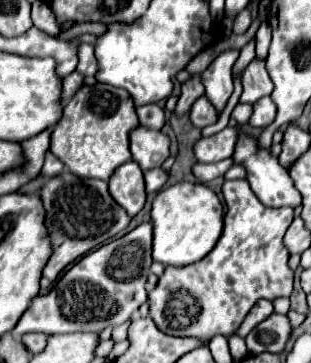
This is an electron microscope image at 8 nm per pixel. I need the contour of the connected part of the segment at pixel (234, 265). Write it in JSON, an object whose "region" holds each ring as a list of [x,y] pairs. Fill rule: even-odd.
{"region":[[[229,180],[223,184],[223,198],[227,202],[227,212],[223,216],[223,234],[215,248],[199,262],[189,266],[165,266],[165,274],[159,278],[155,290],[149,292],[149,316],[157,328],[169,336],[191,336],[209,344],[217,334],[231,336],[241,326],[247,312],[261,298],[275,300],[289,296],[293,290],[293,270],[287,266],[289,250],[283,244],[283,236],[293,222],[293,208],[269,208],[263,206],[245,180]]]}

